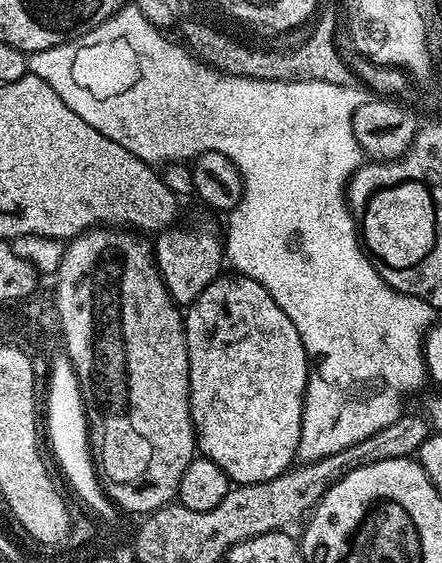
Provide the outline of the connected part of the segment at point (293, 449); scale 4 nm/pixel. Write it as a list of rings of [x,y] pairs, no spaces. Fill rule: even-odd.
[[[226,273],[214,279],[208,285],[208,289],[204,289],[204,293],[200,293],[198,300],[189,304],[184,315],[184,322],[186,324],[186,348],[190,362],[190,416],[194,422],[197,450],[205,458],[220,465],[220,469],[224,469],[227,477],[238,485],[263,483],[280,477],[285,471],[290,470],[298,454],[302,436],[302,405],[306,401],[306,383],[310,380],[312,370],[312,364],[304,349],[304,341],[300,341],[300,333],[296,333],[296,325],[292,325],[288,313],[284,313],[284,309],[280,309],[280,305],[276,305],[276,301],[268,293],[268,289],[264,289],[264,285],[260,285],[254,279],[249,279],[246,275],[237,273]],[[244,363],[248,363],[246,365],[246,369],[248,369],[246,371],[248,373],[246,375],[246,409],[248,409],[248,413],[250,411],[254,413],[256,411],[254,407],[258,407],[258,423],[254,421],[254,425],[250,427],[250,437],[244,437]]]

